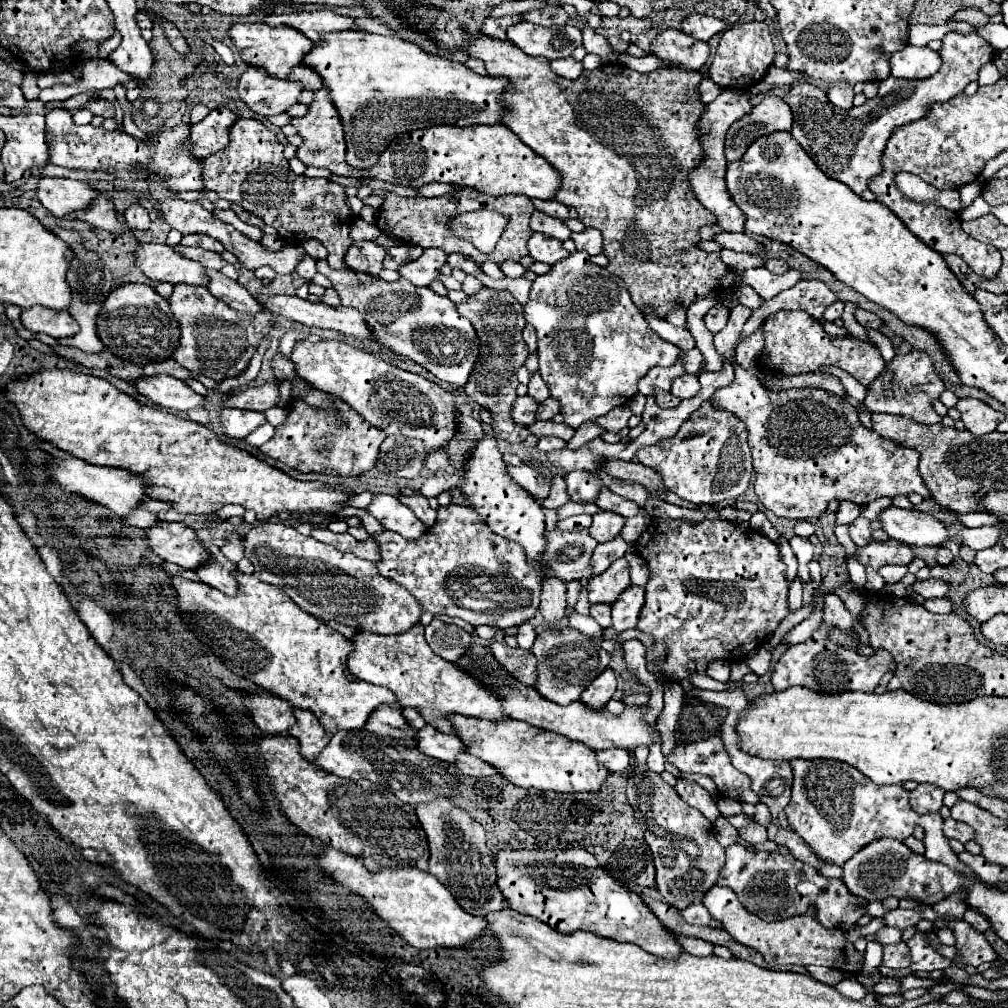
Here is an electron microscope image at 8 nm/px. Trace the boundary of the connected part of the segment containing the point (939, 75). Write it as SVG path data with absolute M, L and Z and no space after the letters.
M949 31L943 37L939 55L943 59L943 65L933 77L917 81L887 77L879 83L877 97L849 111L835 107L829 99L821 99L819 87L791 87L783 97L783 101L793 111L791 135L827 177L845 183L853 193L861 195L867 189L867 181L881 171L881 155L893 129L897 125L921 119L929 103L943 103L953 95L963 93L967 83L977 81L979 69L995 57L995 49L977 33L961 35Z

